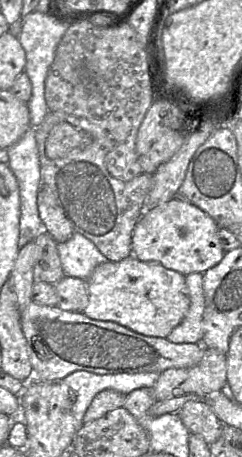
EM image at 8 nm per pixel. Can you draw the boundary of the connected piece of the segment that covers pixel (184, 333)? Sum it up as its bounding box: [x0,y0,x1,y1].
[167,273,205,344]

